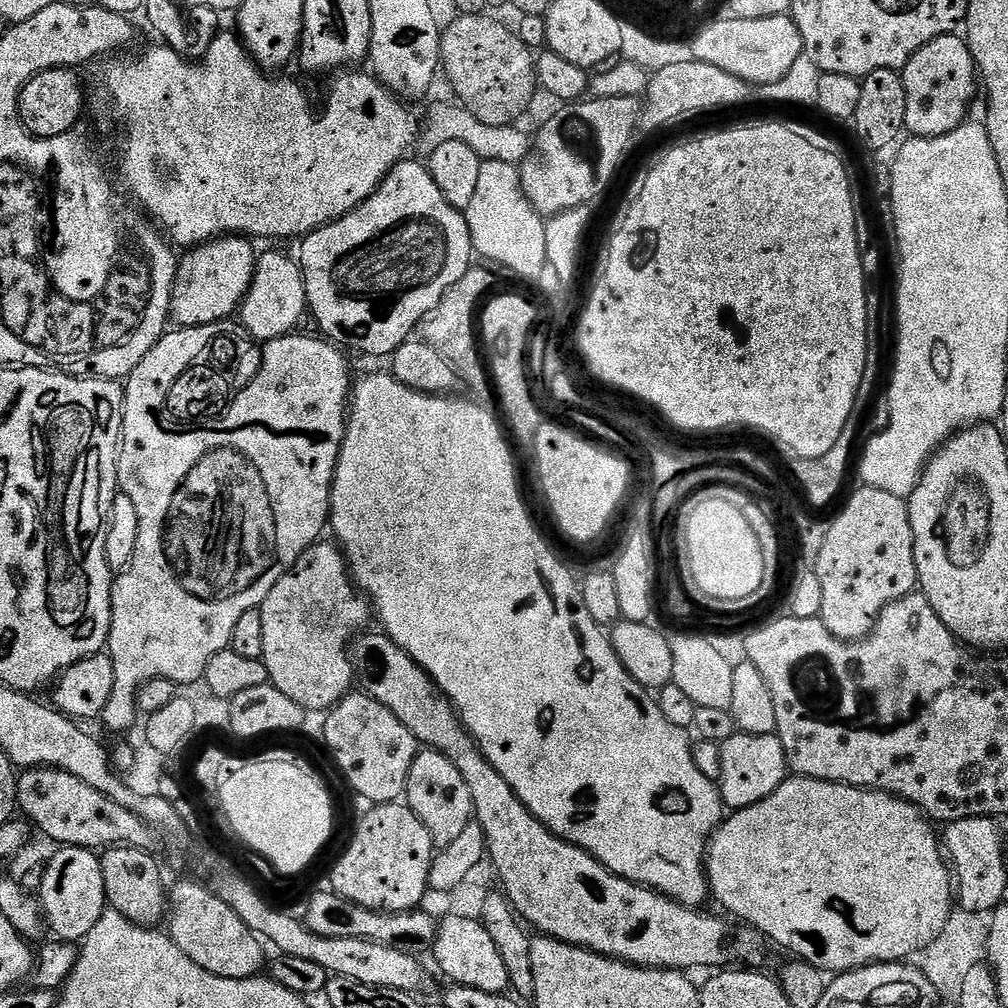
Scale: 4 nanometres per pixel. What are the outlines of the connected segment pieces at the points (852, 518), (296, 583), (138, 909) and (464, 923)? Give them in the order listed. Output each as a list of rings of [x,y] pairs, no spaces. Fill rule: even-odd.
[[[867,486],[857,487],[857,492],[848,500],[848,505],[841,510],[836,516],[836,521],[827,525],[825,540],[822,542],[821,553],[814,563],[814,571],[818,576],[818,580],[822,584],[822,606],[819,619],[823,620],[831,632],[840,640],[855,642],[863,640],[866,636],[871,636],[878,618],[882,614],[882,610],[890,602],[900,600],[904,596],[913,595],[914,589],[917,587],[916,563],[914,562],[914,534],[910,530],[910,514],[908,513],[908,505],[903,499],[894,494],[886,494],[886,490],[878,490],[877,488],[869,488]]]
[[[317,542],[312,547],[305,550],[302,558],[298,558],[298,562],[292,567],[289,572],[282,577],[274,586],[274,590],[270,590],[270,594],[266,594],[263,604],[258,609],[258,623],[260,633],[262,634],[262,661],[269,672],[269,681],[272,687],[276,688],[282,694],[286,694],[286,698],[290,698],[294,702],[298,702],[298,706],[302,706],[309,713],[331,710],[339,701],[353,691],[354,685],[354,669],[350,663],[350,645],[353,643],[354,637],[357,634],[363,633],[364,628],[368,624],[368,616],[370,620],[370,605],[363,595],[358,591],[355,584],[352,583],[351,575],[348,571],[348,562],[344,559],[344,553],[340,551],[335,543]]]
[[[109,847],[100,856],[104,895],[107,903],[118,910],[131,924],[140,924],[143,928],[152,928],[165,919],[170,908],[170,892],[164,888],[160,877],[160,868],[156,865],[157,857],[138,848]]]
[[[448,916],[445,920],[439,921],[436,930],[436,944],[432,947],[431,955],[436,956],[436,964],[452,979],[453,985],[461,984],[462,986],[470,986],[474,990],[486,990],[487,992],[498,992],[501,994],[509,991],[509,980],[507,976],[506,965],[498,954],[498,947],[490,938],[483,924],[479,919],[471,920],[468,916]]]

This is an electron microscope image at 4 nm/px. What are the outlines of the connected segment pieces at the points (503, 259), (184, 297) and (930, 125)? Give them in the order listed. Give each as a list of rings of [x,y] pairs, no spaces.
[[[493,159],[483,160],[479,166],[477,189],[473,201],[464,210],[467,226],[471,234],[473,251],[488,260],[494,260],[522,278],[536,282],[547,264],[545,219],[521,188],[519,167],[515,164],[499,162]]]
[[[229,234],[207,244],[197,244],[185,256],[179,257],[176,266],[176,281],[172,287],[171,319],[182,328],[197,328],[203,324],[215,324],[229,319],[228,316],[237,311],[244,303],[244,296],[250,290],[252,279],[256,273],[258,252],[252,249],[253,241],[239,234]]]
[[[960,34],[934,38],[918,49],[902,70],[906,90],[905,129],[913,137],[945,136],[969,119],[968,107],[978,92],[978,73],[967,39]]]

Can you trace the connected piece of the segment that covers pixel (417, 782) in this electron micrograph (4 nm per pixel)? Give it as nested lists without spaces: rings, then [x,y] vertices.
[[[424,750],[417,755],[408,775],[406,789],[406,803],[418,814],[418,818],[430,830],[432,843],[443,846],[454,842],[458,834],[462,834],[466,823],[466,814],[472,812],[472,801],[468,799],[468,792],[462,782],[462,774],[450,763],[441,752]]]

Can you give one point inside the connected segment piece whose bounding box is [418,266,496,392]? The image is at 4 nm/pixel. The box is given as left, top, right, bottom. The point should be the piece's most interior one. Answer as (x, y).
(451, 328)

